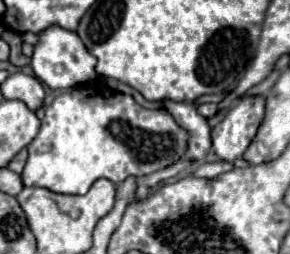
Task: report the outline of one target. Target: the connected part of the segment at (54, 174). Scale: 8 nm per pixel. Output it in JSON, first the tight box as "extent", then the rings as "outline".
{"extent":[22,84,190,194],"outline":[[[102,84],[74,88],[72,92],[56,96],[46,108],[42,126],[28,146],[28,162],[22,172],[24,186],[42,186],[60,194],[86,194],[98,178],[106,178],[114,184],[124,182],[130,176],[148,176],[164,170],[184,158],[190,134],[166,110],[150,110],[140,106],[130,94],[112,92]]]}

